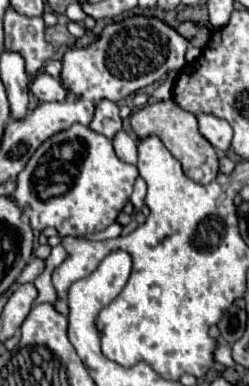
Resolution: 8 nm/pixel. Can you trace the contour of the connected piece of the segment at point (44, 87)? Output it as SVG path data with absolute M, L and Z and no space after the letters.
M41 72L33 78L33 84L31 84L31 92L43 100L43 102L63 102L63 98L67 96L67 90L63 90L61 82L51 78L49 74Z

